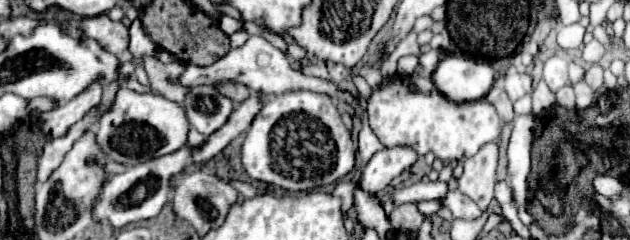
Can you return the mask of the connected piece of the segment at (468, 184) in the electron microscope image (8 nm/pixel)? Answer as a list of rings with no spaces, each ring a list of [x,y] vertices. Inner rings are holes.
[[[496,144],[484,146],[478,154],[474,154],[462,164],[464,172],[458,180],[460,182],[458,190],[472,198],[480,210],[488,210],[492,204],[496,184],[496,164],[498,164]]]

